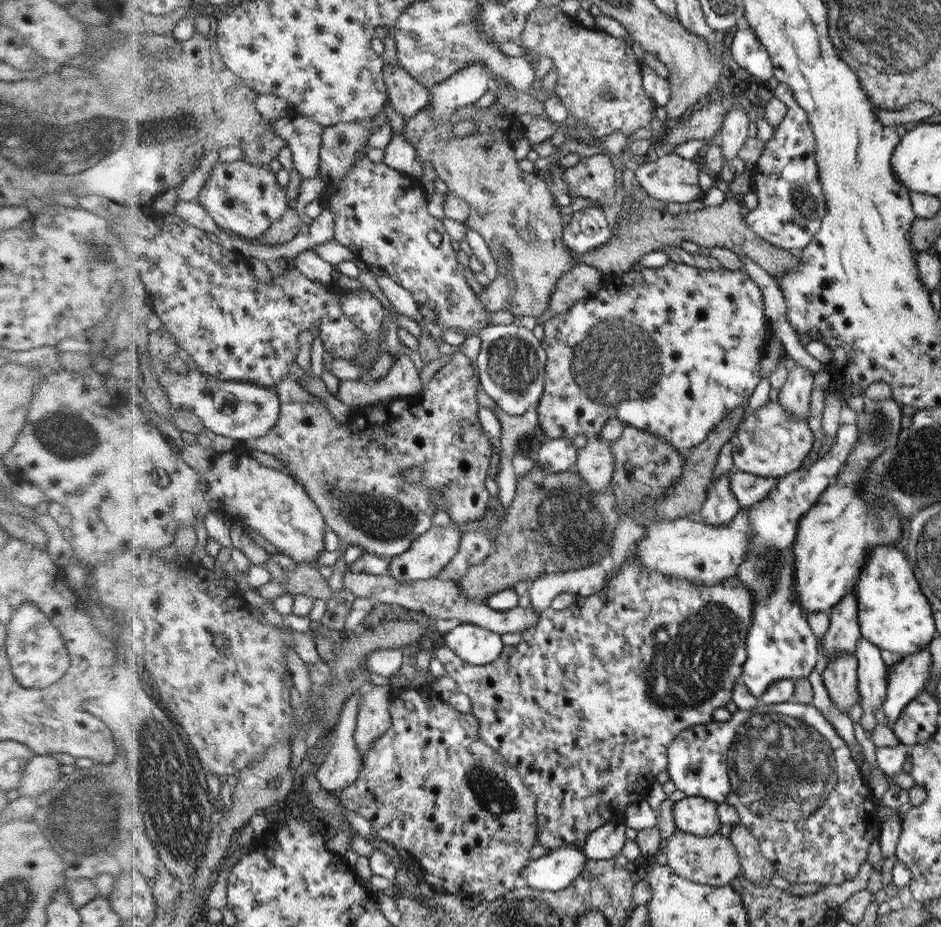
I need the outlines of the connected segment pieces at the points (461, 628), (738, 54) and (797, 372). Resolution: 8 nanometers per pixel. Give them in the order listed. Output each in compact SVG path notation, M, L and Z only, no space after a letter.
M472 623L459 624L444 634L444 644L464 662L476 666L494 662L505 646L496 631Z
M740 24L740 28L732 37L732 43L729 44L729 50L736 64L754 78L768 82L773 77L770 55L748 25Z
M796 365L790 370L786 383L779 388L777 400L784 410L801 420L810 412L812 384L814 384L814 374Z

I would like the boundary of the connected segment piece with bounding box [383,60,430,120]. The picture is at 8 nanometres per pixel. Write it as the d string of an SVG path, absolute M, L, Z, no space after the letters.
M385 62L383 65L383 78L386 79L388 85L388 94L390 104L396 112L402 114L405 120L416 116L420 111L428 105L430 90L426 86L420 84L411 74L408 74L398 63L389 64Z

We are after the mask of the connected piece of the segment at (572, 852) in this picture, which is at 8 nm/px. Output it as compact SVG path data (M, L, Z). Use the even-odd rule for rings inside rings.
M565 845L529 861L519 874L519 884L544 891L562 891L576 881L588 859L583 849Z

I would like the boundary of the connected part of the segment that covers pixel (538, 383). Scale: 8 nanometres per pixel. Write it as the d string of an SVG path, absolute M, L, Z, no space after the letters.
M518 322L507 326L484 327L477 335L482 339L482 347L476 360L482 390L509 415L524 414L542 396L544 362L547 357L540 340L532 330L524 328Z

